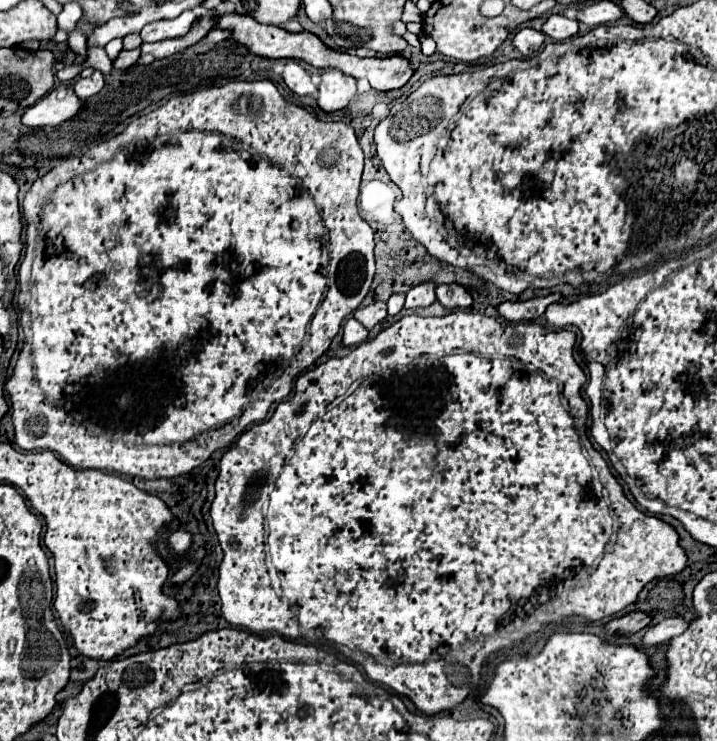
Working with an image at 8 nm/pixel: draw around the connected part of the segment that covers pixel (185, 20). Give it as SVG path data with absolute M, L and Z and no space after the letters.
M184 11L176 19L162 19L162 21L148 23L140 31L140 37L142 37L144 43L156 43L156 41L162 41L162 39L174 39L174 37L186 35L194 21L196 21L196 15L192 11Z

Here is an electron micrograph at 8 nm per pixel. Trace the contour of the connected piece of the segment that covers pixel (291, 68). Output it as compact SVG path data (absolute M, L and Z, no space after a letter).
M288 61L284 65L282 79L288 85L288 89L292 93L296 93L296 95L312 95L312 97L316 97L316 93L318 93L312 77L296 61Z

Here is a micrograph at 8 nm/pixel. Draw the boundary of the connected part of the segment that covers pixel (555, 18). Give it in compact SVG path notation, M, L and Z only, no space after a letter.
M552 15L544 23L542 33L556 39L556 41L564 41L564 39L570 39L578 33L578 23L574 19L566 19L562 15Z

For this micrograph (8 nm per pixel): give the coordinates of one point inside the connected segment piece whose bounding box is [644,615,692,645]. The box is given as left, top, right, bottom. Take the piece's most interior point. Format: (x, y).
(664, 631)

